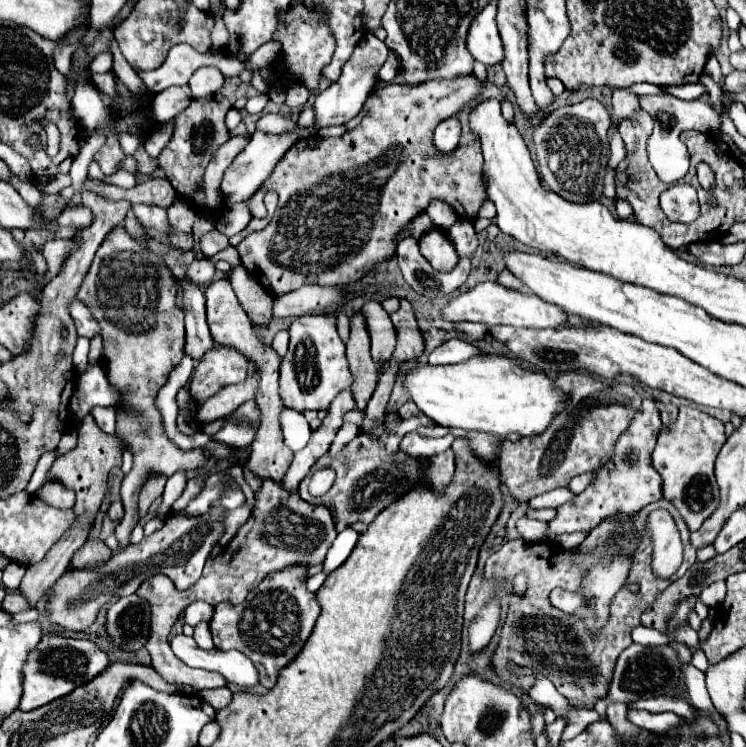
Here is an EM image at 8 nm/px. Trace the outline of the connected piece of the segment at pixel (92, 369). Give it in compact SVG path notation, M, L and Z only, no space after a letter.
M87 365L87 369L79 375L75 393L71 397L69 409L73 413L73 421L83 419L89 415L89 409L103 405L103 407L117 407L119 393L109 385L107 375L97 365Z

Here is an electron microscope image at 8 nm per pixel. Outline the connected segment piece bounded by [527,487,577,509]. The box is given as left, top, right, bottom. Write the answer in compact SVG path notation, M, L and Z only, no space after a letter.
M563 487L563 489L555 489L555 491L551 491L551 493L539 495L539 497L535 497L533 501L529 501L527 505L533 507L533 509L543 509L543 507L557 509L559 505L565 505L567 501L573 501L573 497L577 497L577 493L573 493L573 491L569 491L567 487Z

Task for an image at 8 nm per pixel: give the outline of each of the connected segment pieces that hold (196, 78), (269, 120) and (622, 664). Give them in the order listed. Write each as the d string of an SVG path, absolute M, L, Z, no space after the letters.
M201 67L189 79L193 97L207 97L211 93L217 93L221 85L223 85L223 75L215 67Z
M267 113L257 121L257 127L265 133L285 133L289 129L293 129L293 121L289 121L283 115L275 115L275 113Z
M631 645L617 659L609 695L601 699L595 707L601 715L605 715L605 709L609 703L627 703L627 701L639 701L639 699L665 695L669 689L673 689L673 685L677 685L679 675L681 675L681 663L677 661L677 655L669 645L661 645L661 647Z

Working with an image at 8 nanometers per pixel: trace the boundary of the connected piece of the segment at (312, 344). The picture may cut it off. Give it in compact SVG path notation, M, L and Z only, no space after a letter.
M301 315L289 325L289 349L281 359L281 397L289 409L329 409L331 401L353 383L345 359L345 345L337 335L333 315Z

